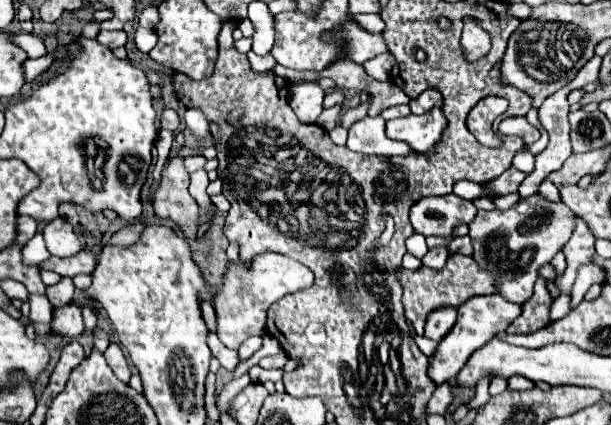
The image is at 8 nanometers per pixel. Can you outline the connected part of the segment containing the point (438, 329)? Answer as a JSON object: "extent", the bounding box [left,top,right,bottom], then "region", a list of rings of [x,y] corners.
{"extent":[425,309,457,343],"region":[[[445,309],[433,311],[433,315],[429,315],[429,323],[425,325],[425,337],[439,343],[451,331],[455,319],[457,319],[457,311],[445,311]]]}

